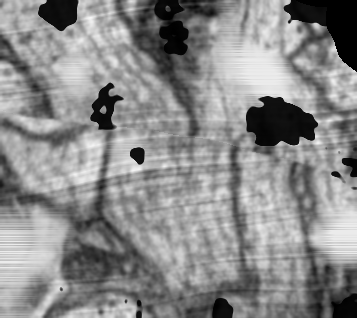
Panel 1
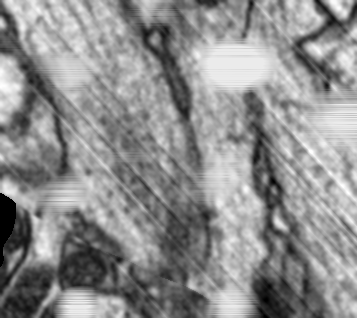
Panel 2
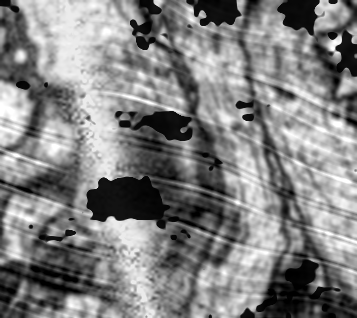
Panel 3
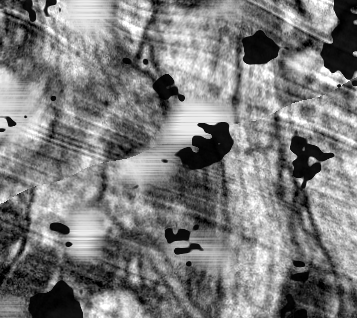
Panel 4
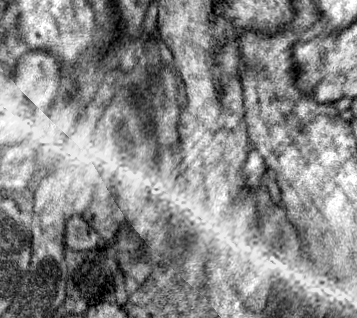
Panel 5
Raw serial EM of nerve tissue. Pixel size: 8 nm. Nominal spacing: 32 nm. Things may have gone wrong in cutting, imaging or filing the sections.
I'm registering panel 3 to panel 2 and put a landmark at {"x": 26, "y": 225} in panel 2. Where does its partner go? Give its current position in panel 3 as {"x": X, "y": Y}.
{"x": 0, "y": 229}

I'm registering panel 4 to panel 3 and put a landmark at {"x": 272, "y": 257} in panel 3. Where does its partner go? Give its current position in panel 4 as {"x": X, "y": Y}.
{"x": 287, "y": 265}

